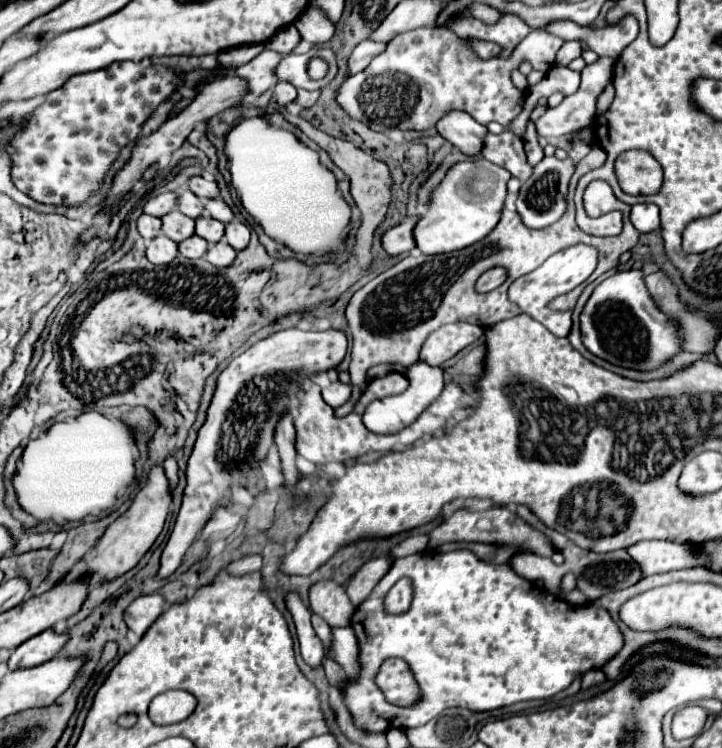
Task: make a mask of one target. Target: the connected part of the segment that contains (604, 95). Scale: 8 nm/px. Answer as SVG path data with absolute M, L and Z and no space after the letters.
M607 84L607 88L599 94L599 102L597 102L597 114L603 114L607 112L607 108L611 106L611 100L615 96L615 90L611 88L611 84Z

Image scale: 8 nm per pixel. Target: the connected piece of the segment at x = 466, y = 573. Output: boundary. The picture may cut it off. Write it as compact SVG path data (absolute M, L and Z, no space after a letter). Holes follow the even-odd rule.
M453 550L443 554L421 552L393 560L389 572L377 584L373 594L353 614L351 628L359 638L361 678L357 682L349 682L343 692L355 724L371 732L423 726L445 708L469 708L475 712L485 712L511 706L521 700L551 698L553 694L565 690L577 676L603 668L625 644L623 632L605 608L591 602L583 606L571 606L569 602L549 594L545 588L537 588L529 580L517 576L509 564L485 564L469 550ZM403 576L413 580L413 604L405 614L385 614L385 594ZM385 656L395 656L409 664L415 682L423 688L423 700L409 708L399 708L381 698L381 690L375 686L373 678Z

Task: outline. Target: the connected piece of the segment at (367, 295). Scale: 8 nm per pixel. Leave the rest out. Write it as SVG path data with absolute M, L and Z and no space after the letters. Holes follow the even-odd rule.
M593 146L593 150L577 164L577 170L569 184L567 212L563 214L563 218L559 222L551 224L549 228L531 230L521 222L517 212L505 208L495 230L489 236L485 236L483 240L479 240L479 244L473 244L471 248L463 248L463 250L451 252L451 254L407 256L401 262L397 262L393 268L389 268L387 272L379 274L371 282L367 282L361 290L357 290L347 306L347 322L349 322L351 334L353 334L351 368L349 368L351 382L355 386L363 384L367 380L367 370L377 364L385 364L385 362L405 364L405 366L415 364L419 360L419 350L421 350L423 342L427 340L427 336L431 332L435 332L437 328L441 328L443 324L471 322L471 324L479 324L479 326L487 328L501 320L521 314L519 306L515 306L507 298L509 284L513 280L517 280L521 274L527 274L533 268L541 266L541 262L545 262L549 258L549 254L555 254L561 248L567 248L573 244L589 244L599 250L599 264L597 264L595 272L587 278L585 284L577 286L575 290L557 298L551 304L555 310L571 310L577 304L577 298L581 296L583 288L589 282L593 282L595 278L599 278L601 274L605 274L607 270L617 268L621 254L631 250L639 240L639 232L629 222L629 216L625 216L625 220L623 220L623 232L619 236L611 236L611 238L597 238L597 236L585 234L575 224L573 192L575 192L577 180L583 174L587 174L589 170L603 166L605 160L607 160L607 154L603 152L603 148ZM495 266L503 266L507 270L507 274L509 274L507 280L495 292L477 294L473 288L475 286L473 282L477 282L477 278L483 272L487 272L489 268L495 268Z

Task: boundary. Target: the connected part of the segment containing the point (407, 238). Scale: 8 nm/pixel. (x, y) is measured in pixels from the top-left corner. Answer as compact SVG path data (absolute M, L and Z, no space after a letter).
M413 218L411 222L403 222L395 228L391 228L389 232L385 232L383 236L383 248L391 254L391 256L399 256L403 252L411 252L417 248L415 238L413 238L413 228L417 224L419 218Z

